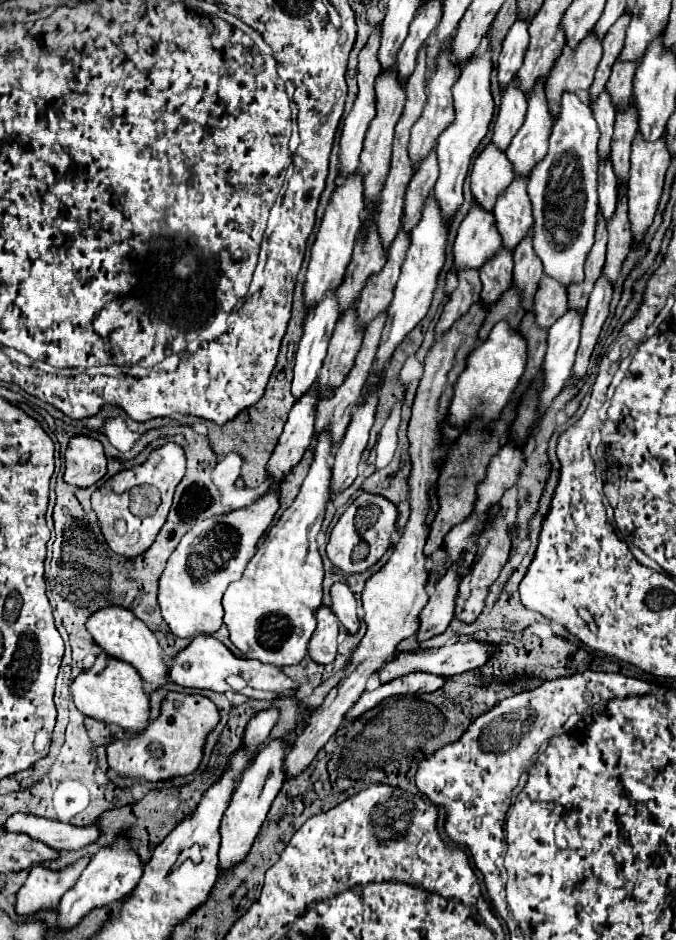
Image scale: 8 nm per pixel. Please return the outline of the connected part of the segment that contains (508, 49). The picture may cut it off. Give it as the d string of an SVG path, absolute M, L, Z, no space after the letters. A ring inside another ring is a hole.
M520 16L504 40L504 46L498 58L498 84L502 88L512 82L512 78L522 66L522 58L524 58L524 52L528 48L528 38L530 38L528 26L530 26L530 20Z

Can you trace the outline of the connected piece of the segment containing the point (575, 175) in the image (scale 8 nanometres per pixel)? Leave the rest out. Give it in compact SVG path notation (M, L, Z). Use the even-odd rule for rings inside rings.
M564 92L560 114L550 138L550 150L538 162L528 180L528 194L534 206L536 254L544 262L544 272L564 286L584 280L584 258L594 242L594 226L598 212L596 194L596 166L598 166L598 138L594 114L576 94Z

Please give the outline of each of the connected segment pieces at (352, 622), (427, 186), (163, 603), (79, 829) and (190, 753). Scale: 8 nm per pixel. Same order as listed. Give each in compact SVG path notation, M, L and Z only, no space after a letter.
M334 582L330 588L330 596L332 596L332 610L338 616L340 624L348 632L356 632L360 624L358 624L356 600L354 600L352 590L344 582Z
M432 148L432 152L418 162L418 170L414 172L410 186L406 190L406 206L404 206L406 214L402 218L406 232L410 232L412 226L420 220L424 202L432 192L436 178L438 178L438 158L436 158L436 148Z
M270 490L256 504L204 520L184 534L176 552L172 552L168 558L168 566L160 576L158 592L162 616L176 636L188 638L198 634L214 634L222 626L222 596L226 588L244 574L256 544L268 530L278 506L278 496L274 490Z
M12 814L6 824L6 832L22 832L34 840L46 842L46 846L54 850L80 850L88 842L98 838L96 826L74 826L64 824L58 820L48 820L40 816L28 816L28 814Z
M168 692L162 700L160 716L150 720L142 732L108 742L108 764L120 776L128 778L140 776L146 780L166 780L172 776L190 774L200 764L206 736L218 720L218 708L210 698L202 694Z

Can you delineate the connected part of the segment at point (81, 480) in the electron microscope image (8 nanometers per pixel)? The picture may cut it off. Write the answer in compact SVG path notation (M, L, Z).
M78 434L70 438L64 452L64 482L72 486L92 486L106 474L104 446L90 436Z

